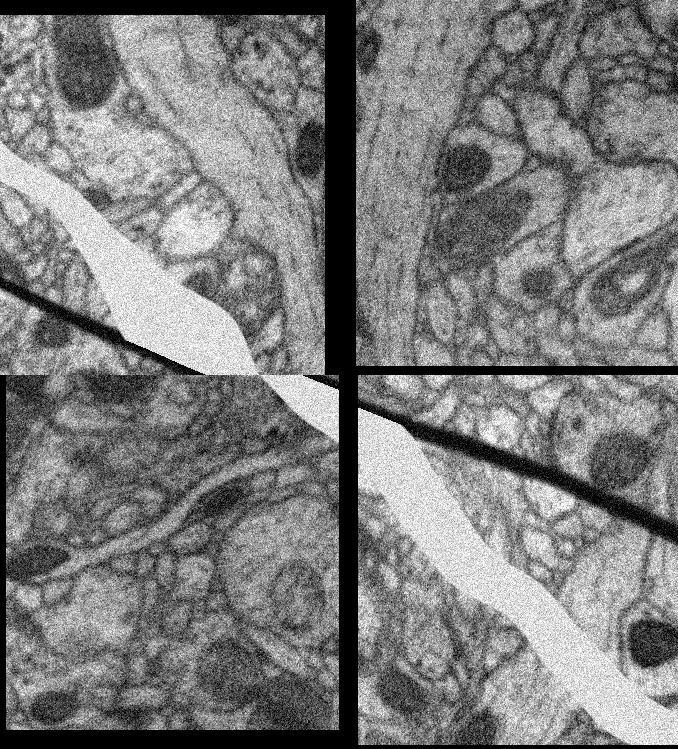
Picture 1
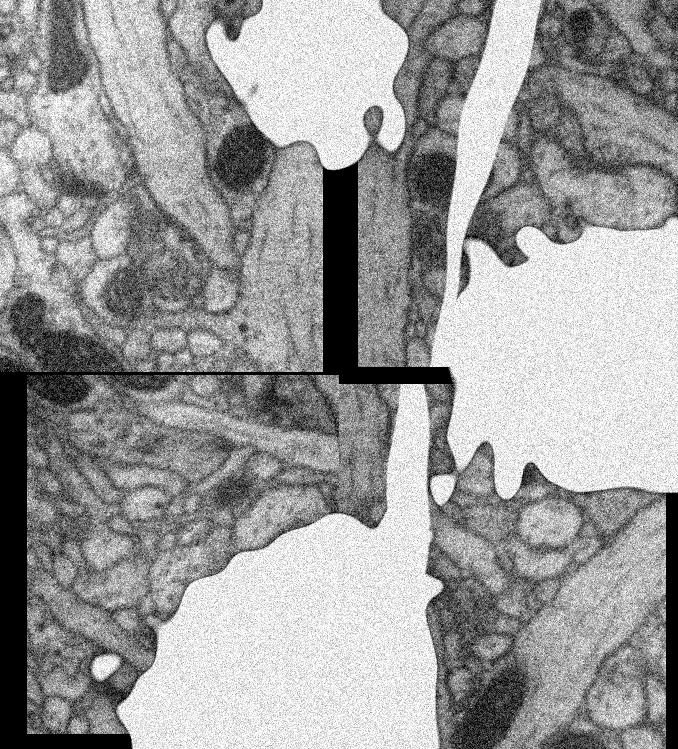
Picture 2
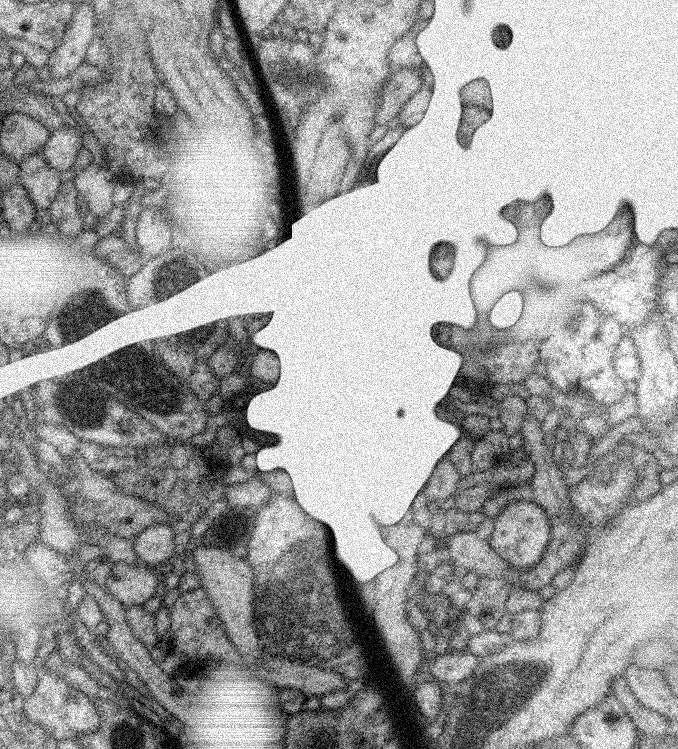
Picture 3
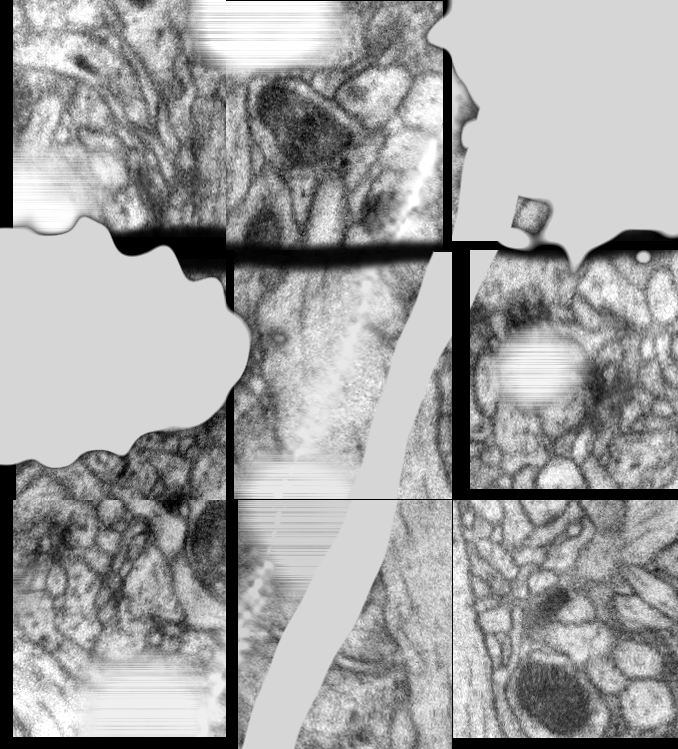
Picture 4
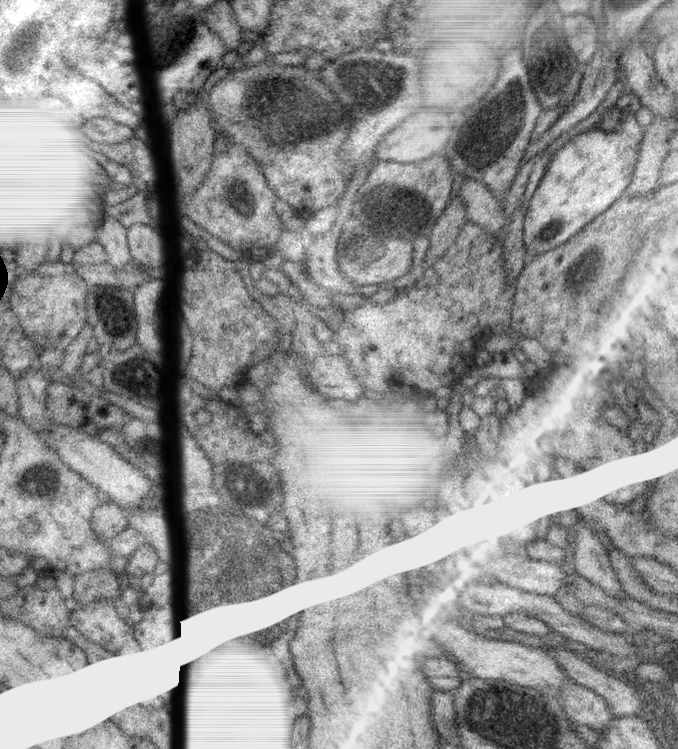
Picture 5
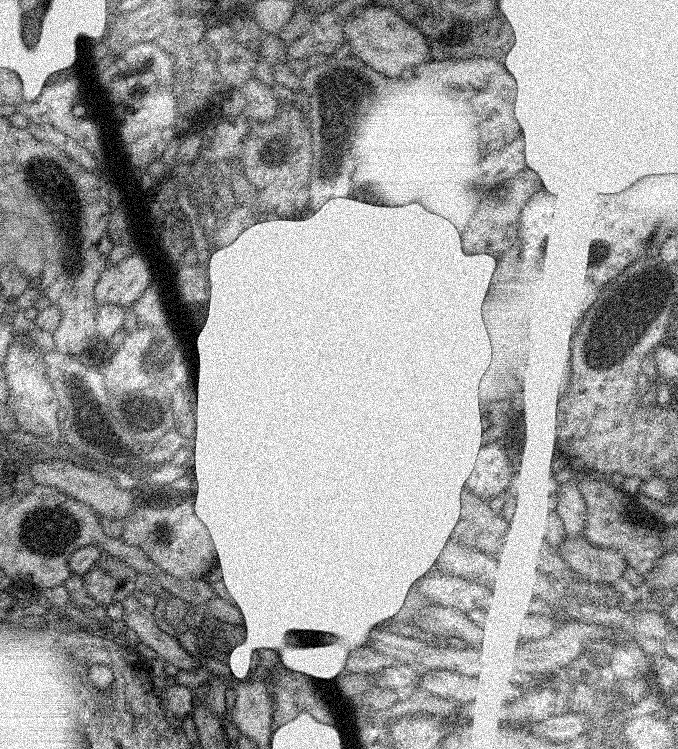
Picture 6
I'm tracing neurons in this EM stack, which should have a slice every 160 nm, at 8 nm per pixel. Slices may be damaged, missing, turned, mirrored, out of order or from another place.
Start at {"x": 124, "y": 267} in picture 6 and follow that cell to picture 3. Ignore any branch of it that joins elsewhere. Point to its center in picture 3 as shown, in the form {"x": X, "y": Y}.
{"x": 153, "y": 239}

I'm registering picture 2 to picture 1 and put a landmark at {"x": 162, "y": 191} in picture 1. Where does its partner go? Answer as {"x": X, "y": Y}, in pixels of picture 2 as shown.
{"x": 109, "y": 181}

